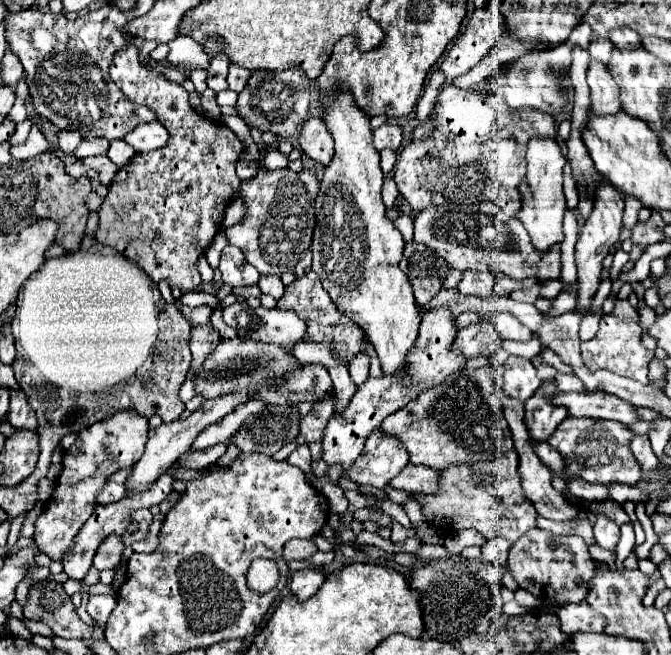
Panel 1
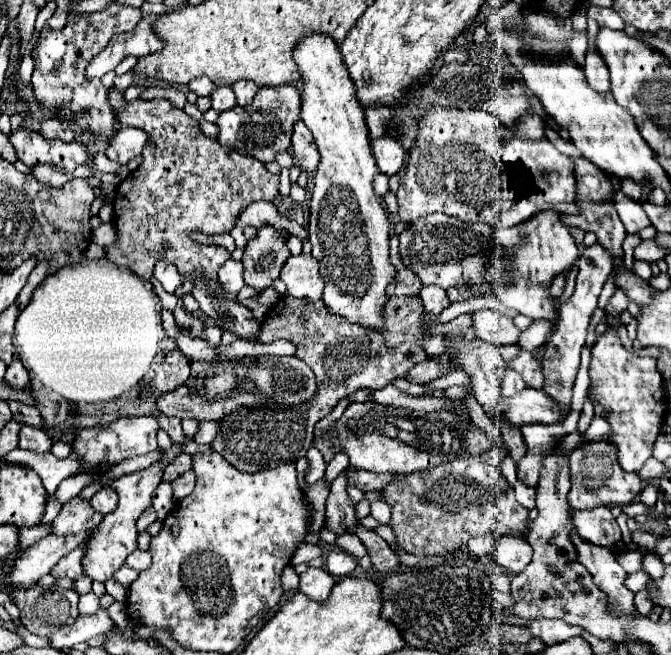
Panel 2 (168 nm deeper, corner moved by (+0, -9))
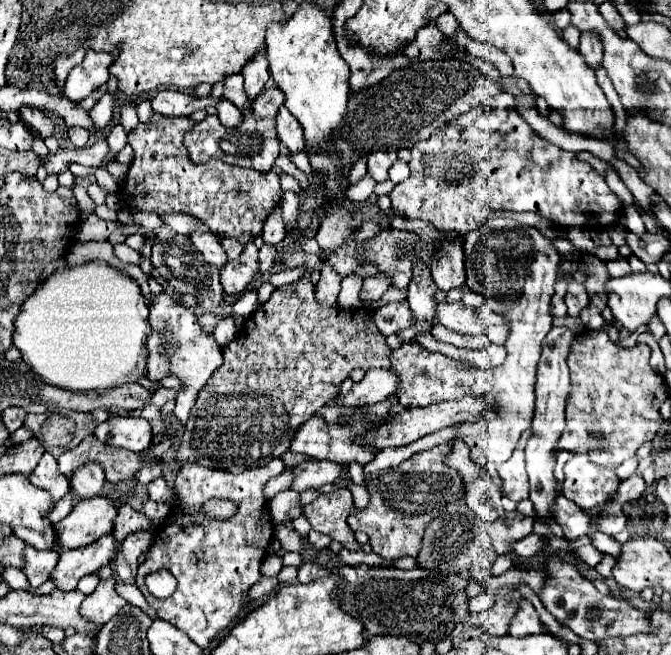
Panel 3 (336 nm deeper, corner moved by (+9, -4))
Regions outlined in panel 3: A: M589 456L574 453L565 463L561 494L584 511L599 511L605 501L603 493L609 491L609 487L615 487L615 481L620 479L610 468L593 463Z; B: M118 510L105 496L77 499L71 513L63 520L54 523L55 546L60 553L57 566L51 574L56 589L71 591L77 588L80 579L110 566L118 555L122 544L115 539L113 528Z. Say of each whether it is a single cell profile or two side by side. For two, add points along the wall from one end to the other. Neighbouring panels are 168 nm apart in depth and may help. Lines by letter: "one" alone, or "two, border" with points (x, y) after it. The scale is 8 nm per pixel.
A: one
B: two, border (112, 530), (84, 546), (69, 548), (60, 553)

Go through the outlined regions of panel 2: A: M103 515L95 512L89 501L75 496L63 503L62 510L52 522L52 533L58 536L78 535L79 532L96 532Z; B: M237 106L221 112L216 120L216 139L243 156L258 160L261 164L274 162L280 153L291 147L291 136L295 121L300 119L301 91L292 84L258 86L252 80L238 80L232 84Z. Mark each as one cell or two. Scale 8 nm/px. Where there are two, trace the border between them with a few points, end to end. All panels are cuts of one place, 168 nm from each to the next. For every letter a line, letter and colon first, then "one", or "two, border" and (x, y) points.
A: one
B: two, border (261, 87), (248, 105), (237, 105)

